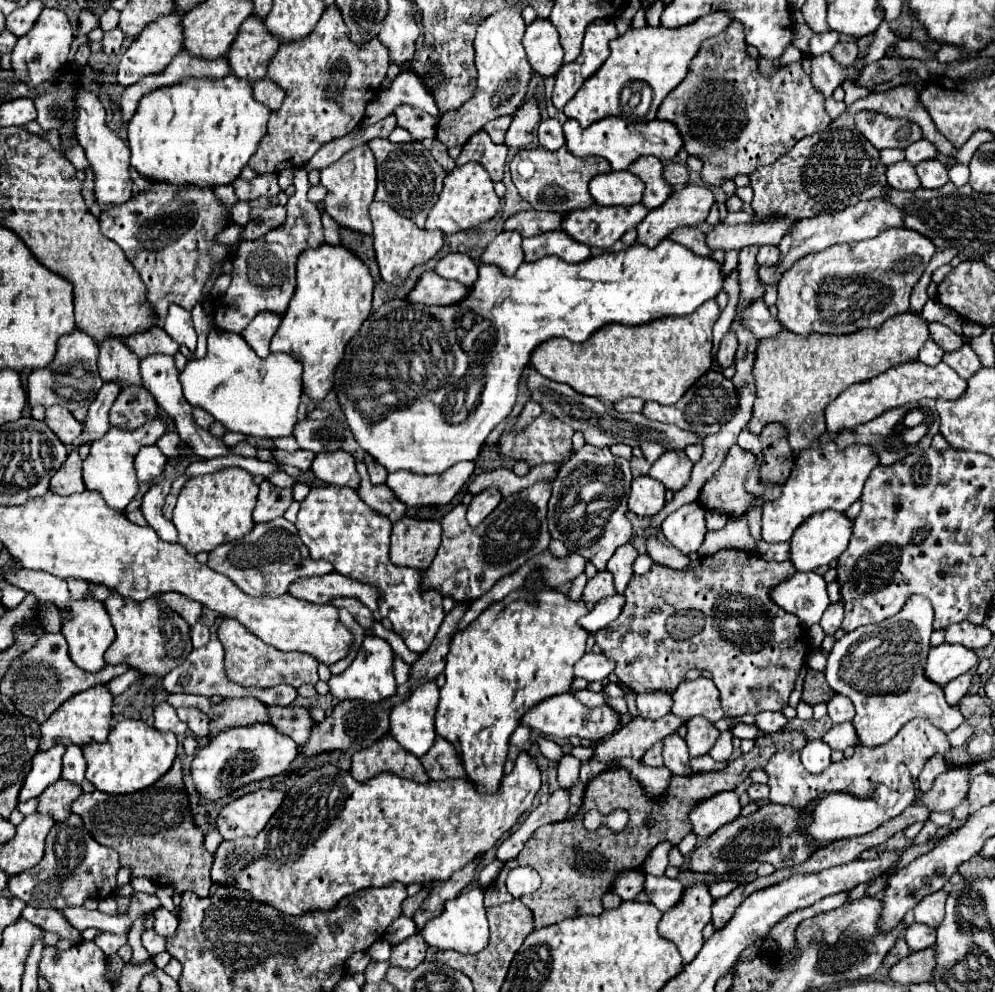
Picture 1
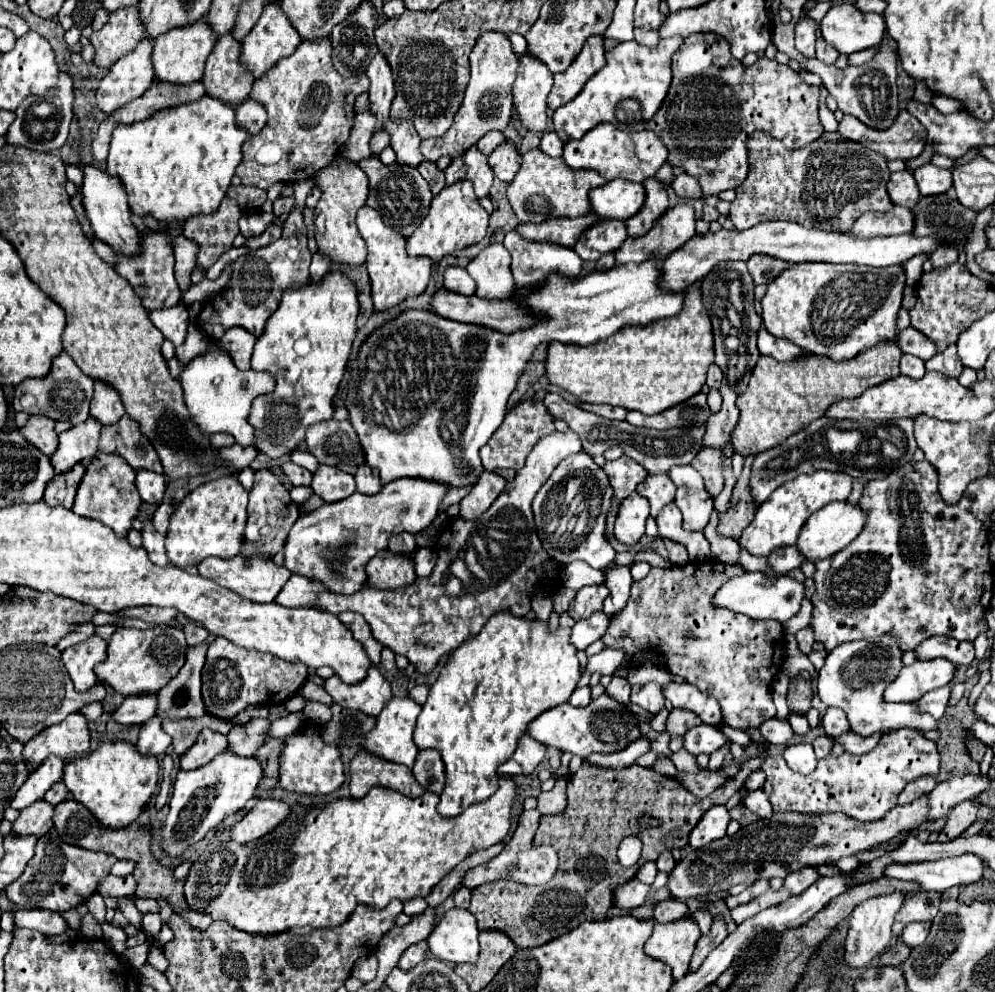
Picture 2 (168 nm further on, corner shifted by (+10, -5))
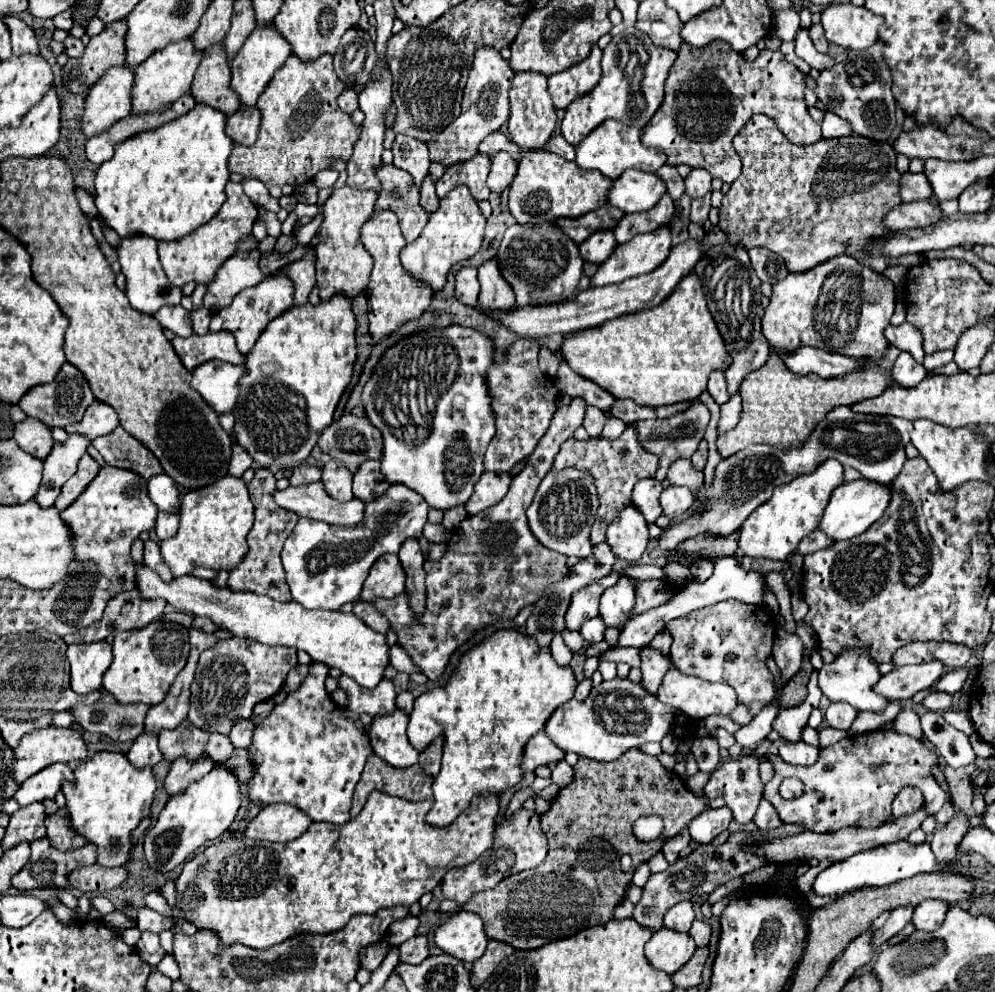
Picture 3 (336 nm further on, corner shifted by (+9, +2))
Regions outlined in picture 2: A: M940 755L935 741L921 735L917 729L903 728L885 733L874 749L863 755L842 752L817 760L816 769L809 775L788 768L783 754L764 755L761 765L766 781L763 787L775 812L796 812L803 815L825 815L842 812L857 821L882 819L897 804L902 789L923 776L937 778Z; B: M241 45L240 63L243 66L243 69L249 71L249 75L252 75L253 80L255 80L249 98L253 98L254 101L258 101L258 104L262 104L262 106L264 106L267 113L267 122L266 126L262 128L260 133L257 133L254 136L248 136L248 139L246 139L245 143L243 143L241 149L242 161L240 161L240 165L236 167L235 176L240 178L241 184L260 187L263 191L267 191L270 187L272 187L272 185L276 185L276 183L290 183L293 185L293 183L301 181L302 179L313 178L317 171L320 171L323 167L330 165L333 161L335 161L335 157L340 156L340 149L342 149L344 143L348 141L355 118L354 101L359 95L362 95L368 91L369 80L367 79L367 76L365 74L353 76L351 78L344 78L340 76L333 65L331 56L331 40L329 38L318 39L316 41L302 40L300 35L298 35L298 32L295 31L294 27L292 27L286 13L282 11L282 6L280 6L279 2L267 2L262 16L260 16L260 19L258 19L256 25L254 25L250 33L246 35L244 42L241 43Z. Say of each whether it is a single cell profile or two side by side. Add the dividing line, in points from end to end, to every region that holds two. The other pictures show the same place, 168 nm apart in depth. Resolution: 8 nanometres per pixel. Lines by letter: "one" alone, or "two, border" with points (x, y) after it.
A: one
B: two, border (302, 40), (291, 54), (282, 57), (255, 80)

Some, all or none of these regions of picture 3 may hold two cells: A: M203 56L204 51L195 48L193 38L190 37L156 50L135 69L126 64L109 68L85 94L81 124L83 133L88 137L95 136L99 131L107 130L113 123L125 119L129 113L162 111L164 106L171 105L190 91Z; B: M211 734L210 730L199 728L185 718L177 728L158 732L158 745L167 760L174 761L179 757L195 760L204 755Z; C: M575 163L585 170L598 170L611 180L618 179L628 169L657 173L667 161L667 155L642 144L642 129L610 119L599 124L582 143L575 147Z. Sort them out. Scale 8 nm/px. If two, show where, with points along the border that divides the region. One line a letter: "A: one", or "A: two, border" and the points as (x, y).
A: two, border (134, 69), (134, 83), (131, 93), (132, 112)
B: one
C: one

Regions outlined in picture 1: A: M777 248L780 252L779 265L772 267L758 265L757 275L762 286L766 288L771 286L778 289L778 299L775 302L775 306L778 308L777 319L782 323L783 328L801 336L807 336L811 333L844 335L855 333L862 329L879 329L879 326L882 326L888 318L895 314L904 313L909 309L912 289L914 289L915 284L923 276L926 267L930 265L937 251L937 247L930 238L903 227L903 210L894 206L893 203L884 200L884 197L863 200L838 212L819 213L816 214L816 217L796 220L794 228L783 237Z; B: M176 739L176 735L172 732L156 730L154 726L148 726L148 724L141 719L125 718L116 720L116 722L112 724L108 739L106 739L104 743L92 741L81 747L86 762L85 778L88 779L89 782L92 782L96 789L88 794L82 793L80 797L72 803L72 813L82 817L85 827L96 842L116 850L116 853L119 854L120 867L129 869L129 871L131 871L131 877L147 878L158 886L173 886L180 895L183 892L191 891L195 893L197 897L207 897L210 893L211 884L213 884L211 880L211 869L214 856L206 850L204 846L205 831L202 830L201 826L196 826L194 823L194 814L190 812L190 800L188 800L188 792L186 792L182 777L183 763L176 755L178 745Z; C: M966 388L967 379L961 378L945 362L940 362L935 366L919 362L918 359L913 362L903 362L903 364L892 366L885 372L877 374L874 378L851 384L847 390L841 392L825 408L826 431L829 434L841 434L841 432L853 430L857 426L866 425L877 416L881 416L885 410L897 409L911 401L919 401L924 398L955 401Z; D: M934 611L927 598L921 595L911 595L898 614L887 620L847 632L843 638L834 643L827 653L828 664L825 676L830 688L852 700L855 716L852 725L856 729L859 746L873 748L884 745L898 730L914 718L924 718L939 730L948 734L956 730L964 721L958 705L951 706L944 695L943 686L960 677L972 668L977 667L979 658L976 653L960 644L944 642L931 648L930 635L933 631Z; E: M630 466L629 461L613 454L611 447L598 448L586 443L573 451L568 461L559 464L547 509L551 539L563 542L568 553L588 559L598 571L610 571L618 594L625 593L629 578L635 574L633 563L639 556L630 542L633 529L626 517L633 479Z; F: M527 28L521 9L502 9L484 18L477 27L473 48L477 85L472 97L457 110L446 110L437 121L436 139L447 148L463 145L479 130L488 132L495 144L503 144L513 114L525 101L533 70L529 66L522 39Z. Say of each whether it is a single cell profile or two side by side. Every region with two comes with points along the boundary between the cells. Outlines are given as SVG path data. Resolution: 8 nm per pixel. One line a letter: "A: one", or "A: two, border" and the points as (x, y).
A: two, border (902, 227), (890, 227), (869, 239), (835, 243), (808, 253), (779, 278), (777, 287)
B: two, border (176, 757), (160, 777), (142, 789), (127, 794), (111, 794), (96, 789)
C: one
D: two, border (931, 648), (924, 663), (924, 672), (933, 681), (942, 686)
E: two, border (629, 541), (623, 543), (610, 556), (606, 562), (607, 568)
F: two, border (512, 116), (506, 114), (494, 117), (484, 128)

